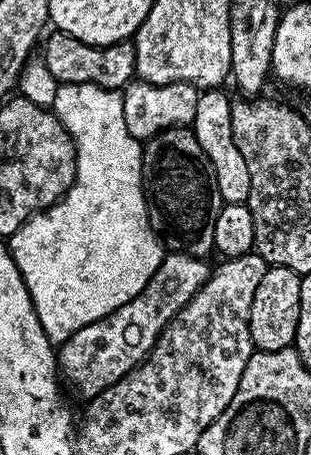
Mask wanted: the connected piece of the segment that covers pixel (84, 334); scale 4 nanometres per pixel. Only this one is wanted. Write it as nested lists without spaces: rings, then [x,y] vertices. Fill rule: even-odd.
[[[168,252],[164,261],[154,270],[150,282],[126,306],[118,306],[106,318],[82,326],[58,348],[58,372],[63,383],[68,384],[81,396],[84,402],[93,400],[102,390],[114,386],[126,374],[144,362],[152,353],[158,338],[169,324],[198,294],[210,275],[207,259],[187,256],[181,252]]]

